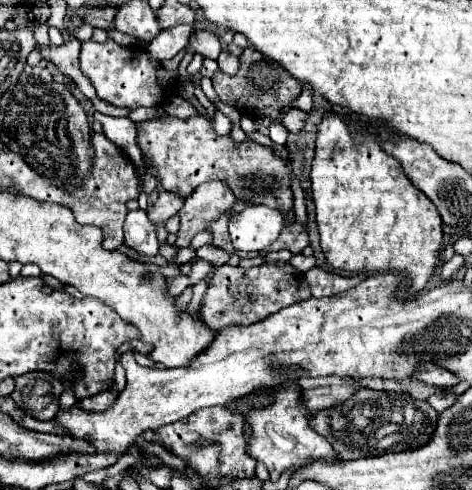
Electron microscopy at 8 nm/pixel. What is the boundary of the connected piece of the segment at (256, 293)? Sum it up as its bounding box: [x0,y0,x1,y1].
[199,262,311,330]

